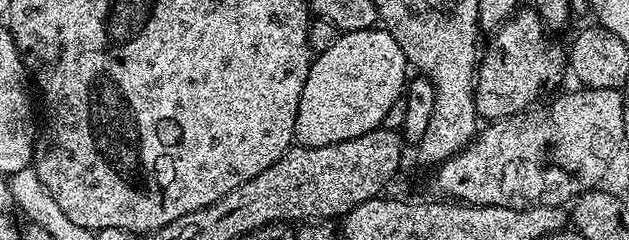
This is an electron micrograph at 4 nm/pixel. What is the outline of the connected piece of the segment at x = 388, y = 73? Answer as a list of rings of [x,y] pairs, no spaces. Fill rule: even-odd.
[[[372,28],[340,33],[325,52],[315,54],[305,88],[301,88],[301,104],[297,104],[295,137],[300,146],[324,146],[341,140],[353,140],[370,130],[378,130],[385,120],[385,112],[393,108],[397,99],[404,97],[409,81],[409,63],[401,52],[401,44],[386,30]]]

